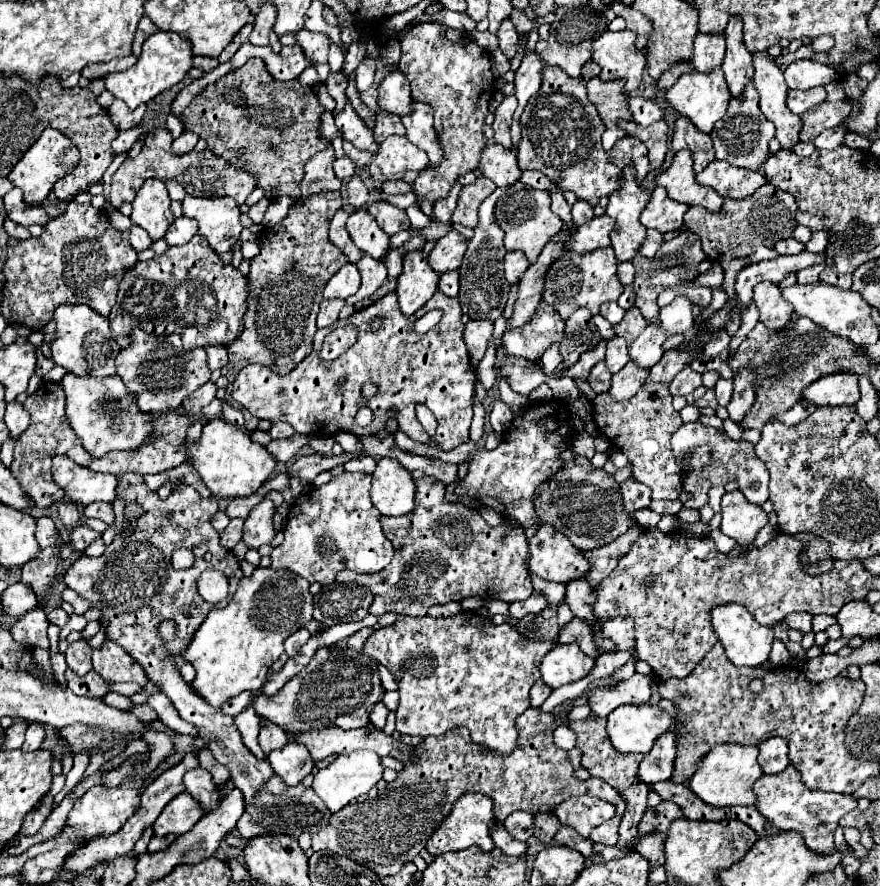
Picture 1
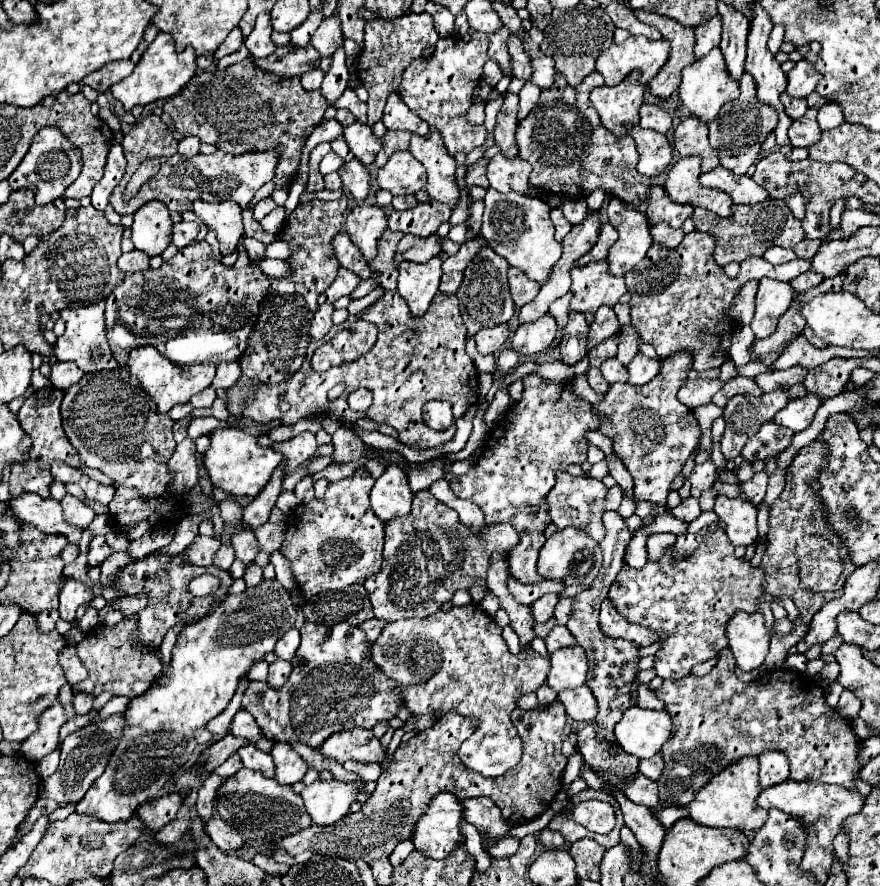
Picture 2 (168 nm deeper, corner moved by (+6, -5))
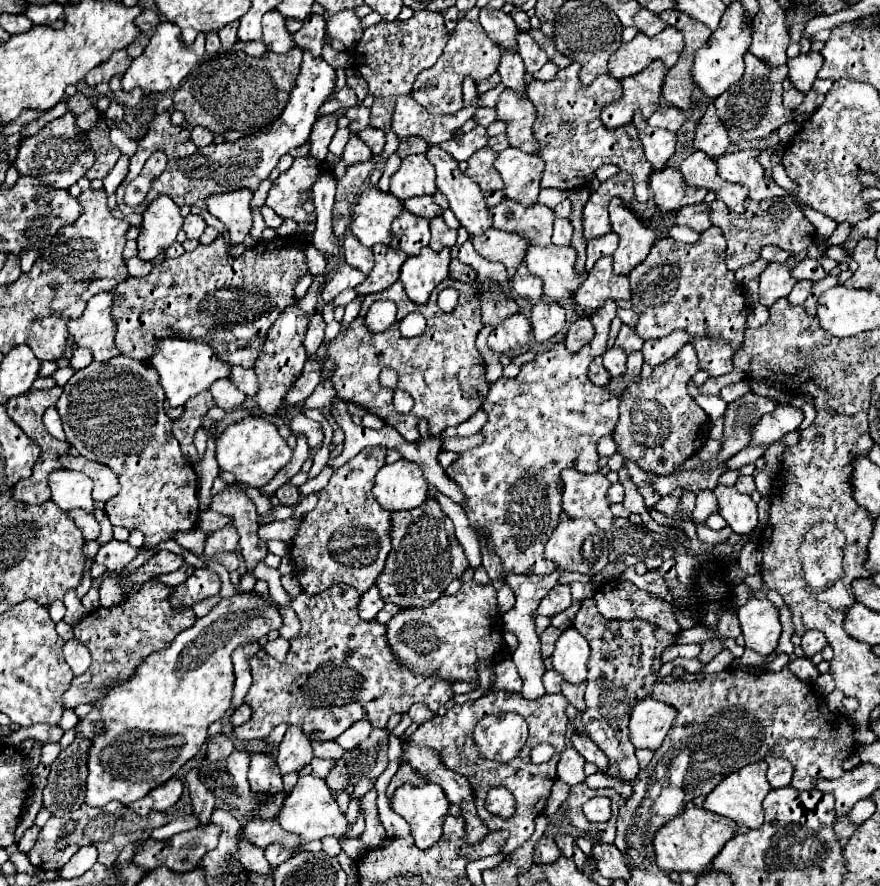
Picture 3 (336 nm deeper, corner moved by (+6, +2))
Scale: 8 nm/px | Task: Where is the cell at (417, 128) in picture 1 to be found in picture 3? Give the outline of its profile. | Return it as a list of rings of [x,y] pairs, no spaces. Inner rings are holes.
[[[430,145],[428,153],[426,153],[428,161],[436,167],[436,185],[438,185],[438,191],[442,191],[448,201],[450,201],[450,209],[454,211],[454,215],[458,217],[460,221],[460,227],[464,227],[472,237],[476,235],[482,235],[486,233],[490,227],[492,227],[492,219],[488,215],[488,205],[484,201],[484,193],[482,189],[472,181],[468,179],[460,169],[458,169],[458,163],[452,155],[448,155],[446,151],[442,151],[438,145]]]

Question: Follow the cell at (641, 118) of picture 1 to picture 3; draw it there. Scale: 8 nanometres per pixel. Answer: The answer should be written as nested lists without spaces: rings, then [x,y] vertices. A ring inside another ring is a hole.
[[[662,105],[662,107],[648,119],[648,123],[650,123],[652,127],[668,129],[668,131],[672,131],[672,133],[676,133],[676,131],[682,127],[684,121],[686,121],[684,113],[682,113],[680,109],[676,109],[676,107],[672,107],[672,105]]]

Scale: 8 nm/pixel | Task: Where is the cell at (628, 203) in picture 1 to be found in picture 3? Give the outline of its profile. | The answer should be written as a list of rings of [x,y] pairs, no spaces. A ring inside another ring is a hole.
[[[614,197],[610,201],[610,223],[612,231],[620,237],[620,245],[614,253],[614,273],[628,275],[636,265],[640,265],[650,253],[654,239],[660,235],[658,229],[638,221],[630,209],[624,207],[622,199]]]

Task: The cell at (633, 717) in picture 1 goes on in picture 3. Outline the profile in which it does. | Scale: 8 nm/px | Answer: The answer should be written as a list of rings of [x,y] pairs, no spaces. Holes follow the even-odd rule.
[[[652,697],[638,701],[636,707],[632,709],[630,725],[628,725],[634,747],[636,749],[646,747],[656,751],[662,745],[674,717],[676,717],[676,709],[672,709],[666,703],[660,703]]]

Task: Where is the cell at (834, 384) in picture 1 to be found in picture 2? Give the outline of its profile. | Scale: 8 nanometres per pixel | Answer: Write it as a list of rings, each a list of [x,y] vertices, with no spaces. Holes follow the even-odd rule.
[[[808,392],[804,398],[790,400],[786,404],[786,408],[782,408],[774,416],[774,422],[782,424],[784,428],[790,428],[792,432],[800,432],[800,430],[804,430],[804,428],[810,426],[810,422],[814,420],[814,414],[816,414],[816,410],[818,410],[818,406],[822,402],[824,400],[818,394]]]

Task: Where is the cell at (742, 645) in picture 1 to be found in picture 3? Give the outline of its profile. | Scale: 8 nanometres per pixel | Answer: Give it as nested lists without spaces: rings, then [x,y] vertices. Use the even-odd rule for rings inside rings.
[[[752,597],[738,609],[738,619],[748,649],[754,649],[762,657],[768,657],[778,647],[782,625],[780,611],[774,603],[770,603],[768,599]]]

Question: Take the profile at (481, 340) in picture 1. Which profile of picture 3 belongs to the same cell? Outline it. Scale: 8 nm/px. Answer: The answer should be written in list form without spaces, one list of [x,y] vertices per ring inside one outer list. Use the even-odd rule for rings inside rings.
[[[516,313],[514,317],[508,317],[492,331],[492,335],[488,337],[488,345],[492,347],[492,351],[498,353],[516,351],[530,341],[530,333],[532,333],[532,325],[528,317]]]

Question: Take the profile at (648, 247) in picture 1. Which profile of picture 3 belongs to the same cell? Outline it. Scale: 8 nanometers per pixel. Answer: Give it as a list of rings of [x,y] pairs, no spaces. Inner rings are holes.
[[[698,203],[698,205],[688,205],[688,207],[680,209],[678,217],[676,217],[676,223],[692,227],[692,229],[696,229],[700,233],[706,231],[708,227],[712,227],[710,205],[708,203]]]

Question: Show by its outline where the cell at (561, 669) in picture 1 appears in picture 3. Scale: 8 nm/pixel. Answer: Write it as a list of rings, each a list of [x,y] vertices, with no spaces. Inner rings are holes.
[[[566,629],[552,653],[554,669],[568,681],[568,683],[582,683],[586,681],[586,663],[590,659],[590,645],[588,641],[576,631]]]

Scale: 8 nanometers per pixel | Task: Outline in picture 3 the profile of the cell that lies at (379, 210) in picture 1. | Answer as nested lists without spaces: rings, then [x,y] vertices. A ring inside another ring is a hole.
[[[386,245],[374,247],[372,251],[374,251],[374,269],[366,277],[366,281],[354,289],[356,295],[360,297],[384,291],[392,283],[396,283],[400,275],[400,267],[406,261],[404,253],[396,253],[392,247],[386,247]]]

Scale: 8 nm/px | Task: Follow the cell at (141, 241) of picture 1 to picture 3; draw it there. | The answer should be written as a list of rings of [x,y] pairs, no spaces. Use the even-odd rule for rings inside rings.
[[[132,257],[126,261],[126,269],[130,273],[130,277],[144,277],[150,273],[152,263],[150,261],[140,261],[138,257]]]

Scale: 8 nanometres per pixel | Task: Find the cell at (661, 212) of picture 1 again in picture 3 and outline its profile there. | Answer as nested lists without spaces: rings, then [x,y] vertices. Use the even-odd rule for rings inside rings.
[[[676,167],[654,171],[650,177],[650,185],[652,185],[652,193],[658,209],[664,209],[664,211],[702,203],[708,193],[708,189],[702,189],[702,187],[688,187],[686,181],[682,179],[680,169]],[[684,187],[688,187],[688,193],[684,191]]]

